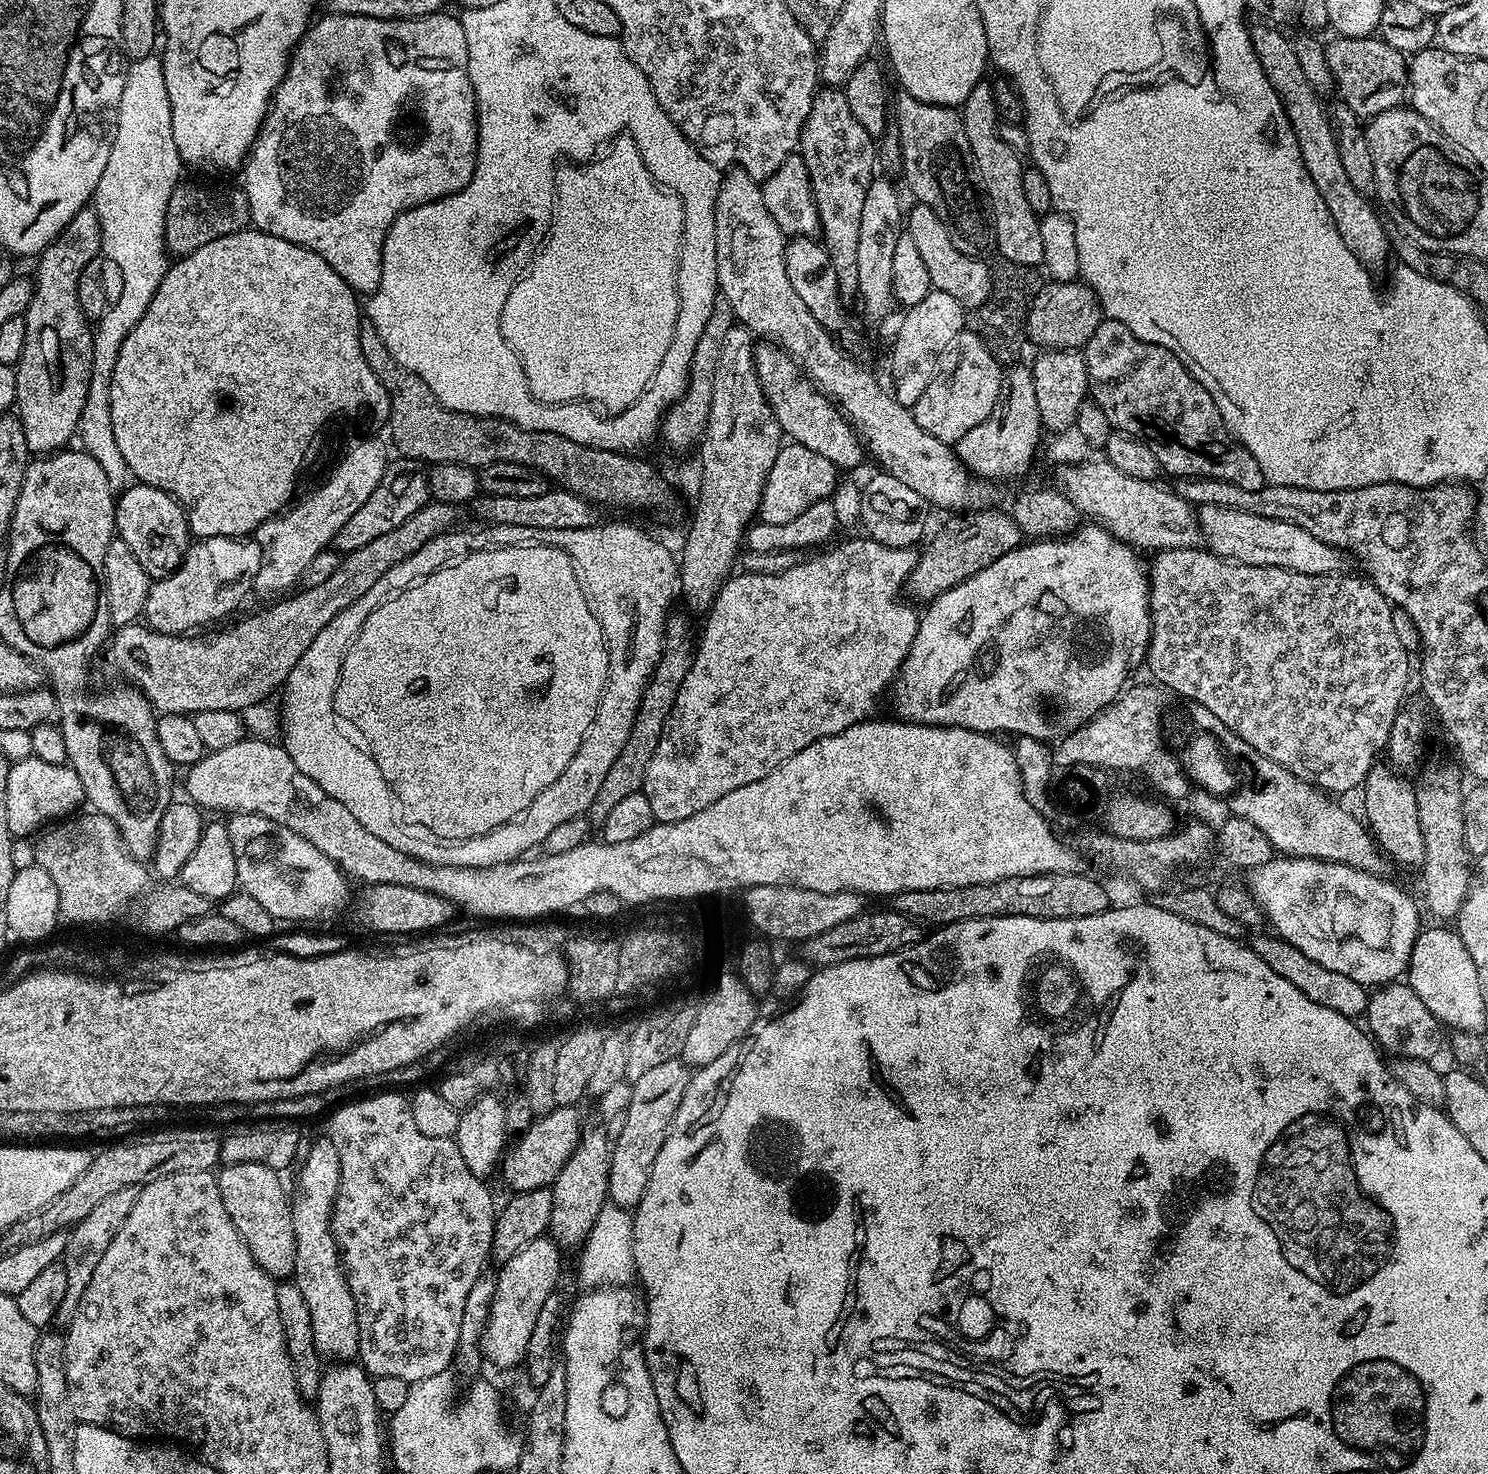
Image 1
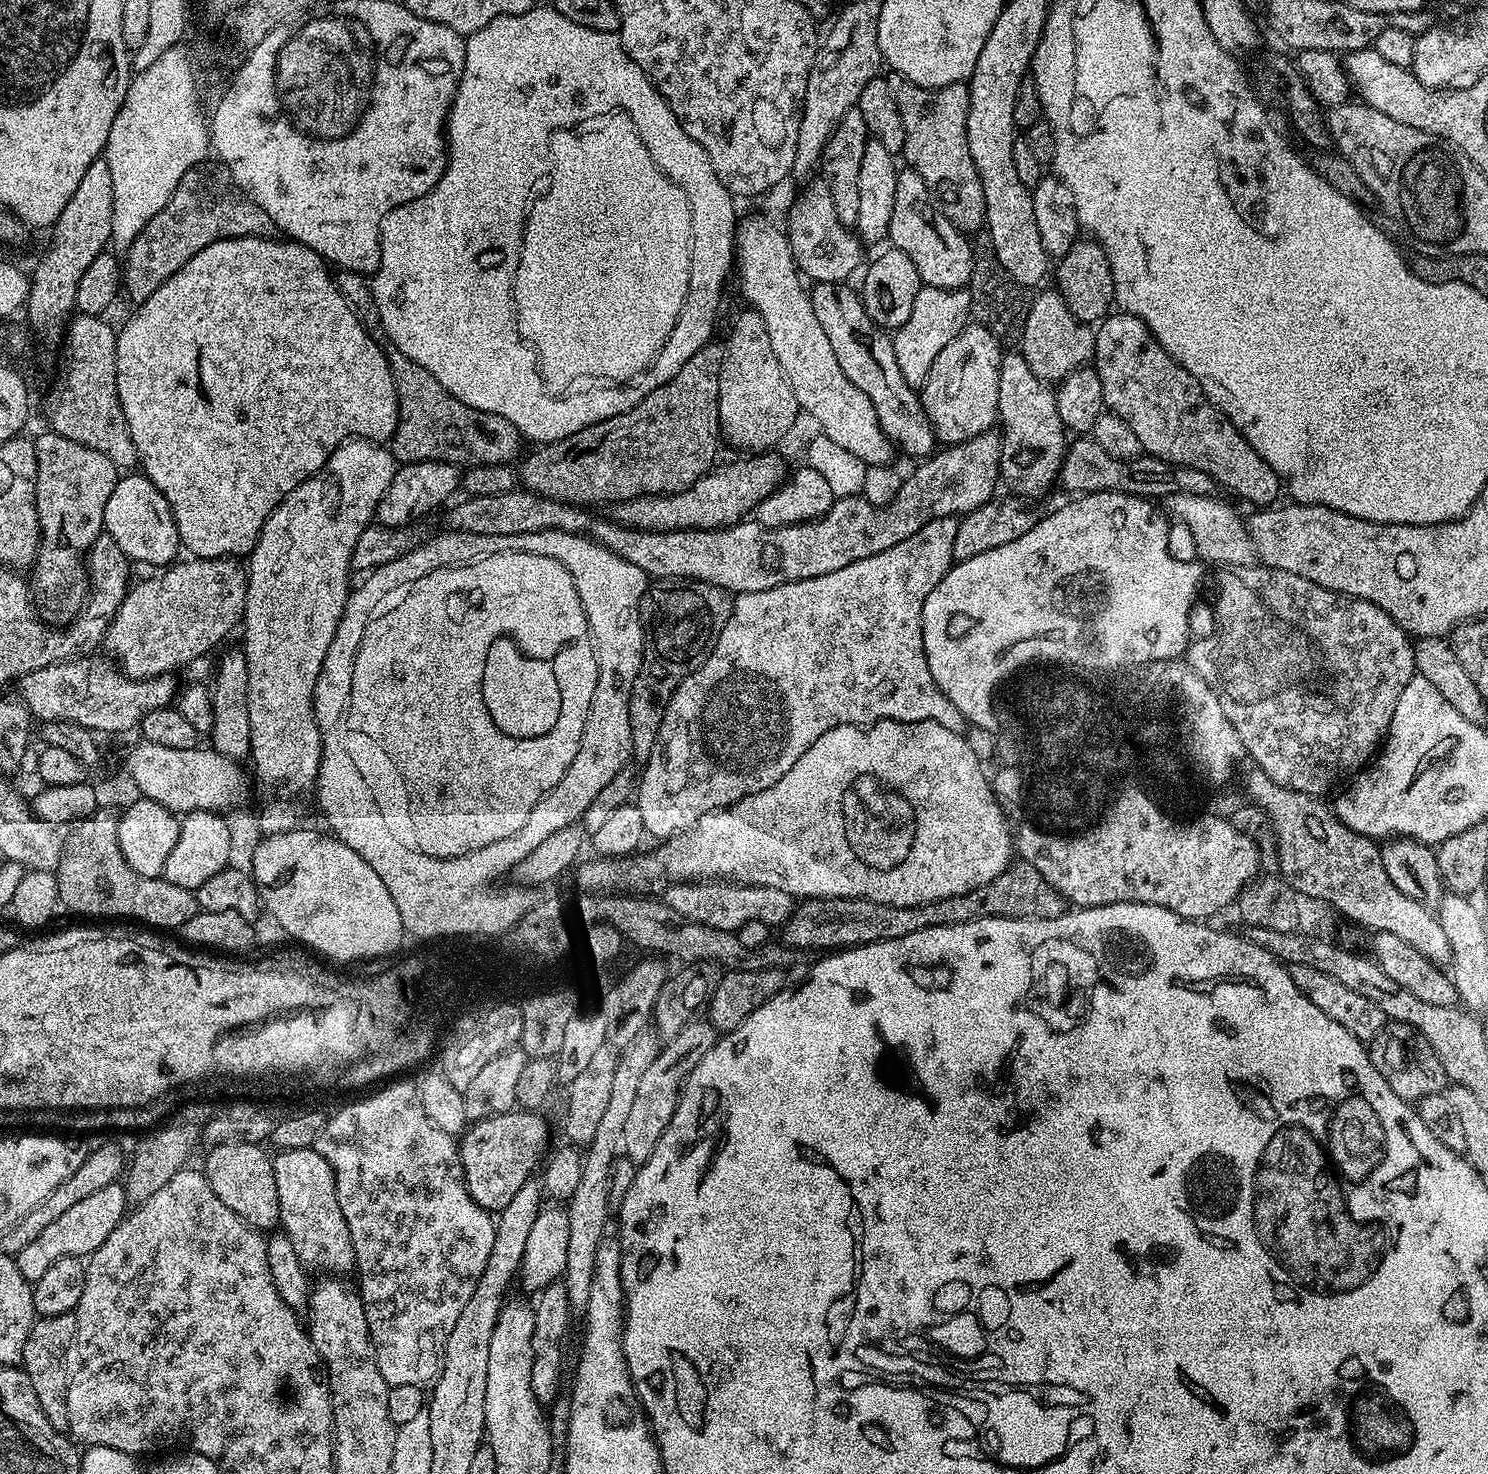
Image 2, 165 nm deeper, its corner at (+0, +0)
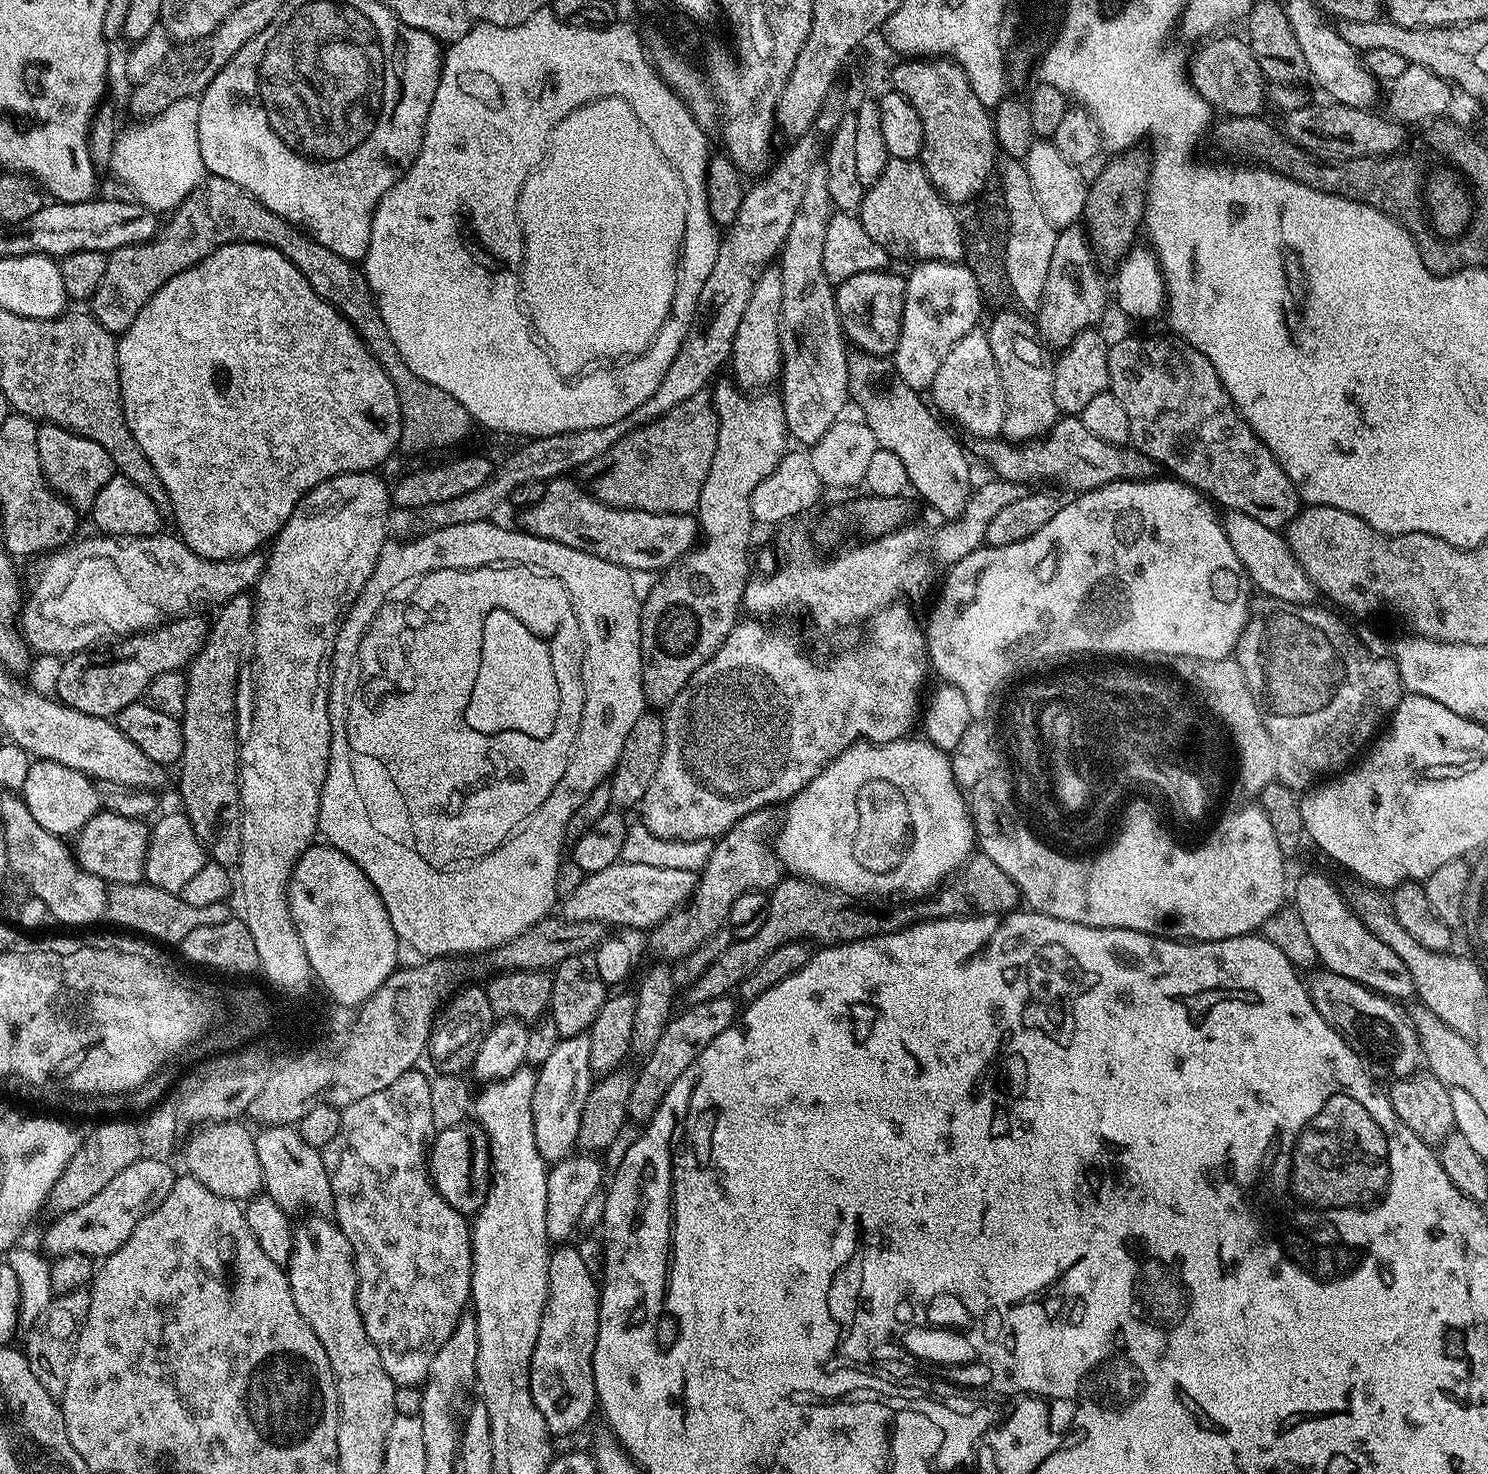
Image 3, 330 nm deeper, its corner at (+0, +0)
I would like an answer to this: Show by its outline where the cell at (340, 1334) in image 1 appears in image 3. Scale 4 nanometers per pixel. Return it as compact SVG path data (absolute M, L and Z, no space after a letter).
M273 1124L261 1127L259 1131L255 1133L256 1149L258 1150L258 1162L262 1162L263 1191L266 1195L274 1198L274 1202L278 1202L278 1206L282 1206L289 1214L295 1214L299 1208L309 1208L307 1211L312 1214L331 1213L332 1191L330 1190L330 1178L326 1178L323 1155L314 1146L307 1144L295 1127L287 1124Z

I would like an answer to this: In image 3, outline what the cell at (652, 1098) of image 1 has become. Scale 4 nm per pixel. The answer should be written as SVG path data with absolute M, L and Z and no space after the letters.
M731 995L719 996L710 1002L693 1004L685 1007L685 1012L673 1015L668 1021L666 1030L662 1030L662 1038L654 1046L654 1050L643 1057L644 1065L641 1066L640 1072L635 1073L636 1081L630 1090L630 1102L628 1103L628 1114L633 1121L647 1121L658 1110L662 1098L666 1098L666 1090L677 1083L683 1077L686 1071L702 1050L722 1034L738 1019L737 1001Z

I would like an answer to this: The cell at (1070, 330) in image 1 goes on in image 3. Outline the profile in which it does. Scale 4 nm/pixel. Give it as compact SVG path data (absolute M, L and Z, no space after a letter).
M1137 146L1127 152L1115 153L1112 161L1096 177L1091 177L1088 185L1082 224L1088 233L1088 243L1092 246L1097 265L1105 269L1115 269L1137 243L1136 228L1138 232L1142 224L1150 175L1150 156L1142 149Z

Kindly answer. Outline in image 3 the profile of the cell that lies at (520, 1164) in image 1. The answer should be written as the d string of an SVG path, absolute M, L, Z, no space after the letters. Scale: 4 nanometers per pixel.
M465 1122L437 1131L428 1149L428 1175L436 1192L450 1202L454 1210L471 1217L482 1206L488 1193L490 1179L490 1157L488 1135L475 1123Z

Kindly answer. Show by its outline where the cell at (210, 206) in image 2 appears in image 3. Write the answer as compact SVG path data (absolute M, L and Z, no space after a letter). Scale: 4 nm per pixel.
M211 174L205 175L203 182L165 220L168 221L165 224L163 221L153 239L107 253L106 274L102 274L102 282L98 282L98 290L94 290L90 301L91 315L105 330L113 334L127 330L134 318L138 318L138 310L174 274L182 274L182 270L202 262L215 248L223 244L268 244L298 266L314 294L334 305L352 323L369 354L386 370L390 382L394 382L400 403L401 449L432 452L435 448L452 448L471 434L474 421L462 404L450 398L446 390L415 376L406 362L402 362L402 354L398 354L398 346L394 346L390 330L382 322L364 273L353 261L342 258L334 250L326 250L326 246L262 206L262 202L243 192L234 182Z

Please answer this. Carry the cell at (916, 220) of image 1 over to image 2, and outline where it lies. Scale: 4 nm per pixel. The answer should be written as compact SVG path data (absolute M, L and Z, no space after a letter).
M900 170L896 174L894 190L894 214L890 214L888 240L891 247L902 250L910 262L914 262L914 270L918 270L921 285L929 288L962 288L967 289L972 277L972 246L969 237L953 226L939 207L933 203L932 193L928 191L926 182L917 172Z

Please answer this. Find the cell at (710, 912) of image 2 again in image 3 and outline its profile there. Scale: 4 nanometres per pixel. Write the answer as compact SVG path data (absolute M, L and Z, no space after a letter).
M619 860L614 862L610 866L607 866L607 868L603 870L589 875L585 875L582 879L584 880L577 884L576 889L574 889L573 892L565 898L565 900L563 897L562 908L564 904L564 913L562 913L562 916L565 921L571 922L573 924L580 924L582 923L582 921L594 921L596 923L603 923L610 926L611 924L618 924L620 926L630 926L632 928L645 928L646 930L657 926L662 921L664 921L670 913L676 912L677 909L683 907L685 904L688 903L688 901L690 901L693 893L696 890L699 875L688 870L663 869L660 866L639 865L638 863L626 863Z

